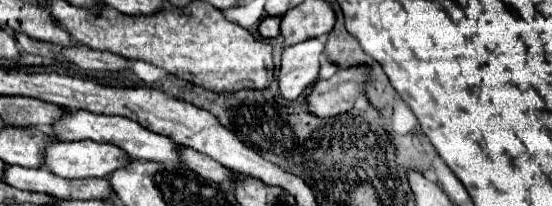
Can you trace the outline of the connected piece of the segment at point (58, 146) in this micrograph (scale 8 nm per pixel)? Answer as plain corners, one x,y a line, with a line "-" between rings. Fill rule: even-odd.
52,141
44,149
44,167
64,179
106,177
128,161
118,147
92,141

